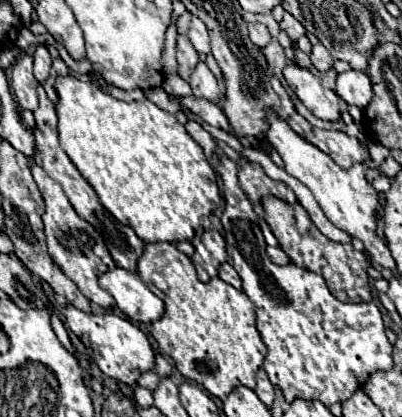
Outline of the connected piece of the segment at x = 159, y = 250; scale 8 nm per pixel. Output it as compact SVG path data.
M147 243L143 255L137 259L137 275L165 303L165 315L151 325L151 335L159 343L159 349L175 361L185 379L203 385L211 395L219 397L221 401L237 385L255 389L255 375L263 365L267 349L255 329L253 303L243 291L237 291L233 285L221 281L219 277L201 283L197 279L191 259L181 253L173 243Z

